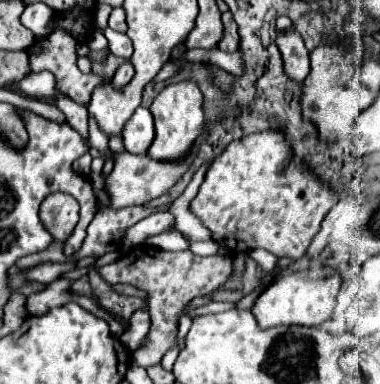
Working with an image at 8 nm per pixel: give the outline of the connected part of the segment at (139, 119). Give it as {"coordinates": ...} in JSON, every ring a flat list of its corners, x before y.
{"coordinates":[[135,109,135,113,131,115,131,119,125,123,123,131,123,145,125,151,135,153,135,155,143,155,147,153,151,141,153,141,153,117,149,109]]}

